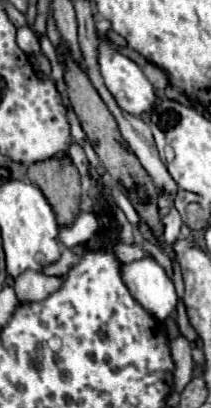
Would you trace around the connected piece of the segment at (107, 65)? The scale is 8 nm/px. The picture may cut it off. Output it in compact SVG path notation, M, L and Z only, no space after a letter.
M99 36L99 70L115 102L129 114L149 112L155 102L155 90L141 68L119 52L105 36Z

